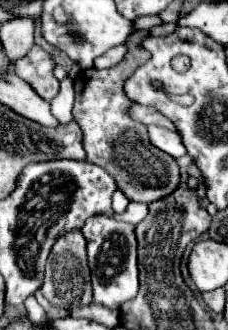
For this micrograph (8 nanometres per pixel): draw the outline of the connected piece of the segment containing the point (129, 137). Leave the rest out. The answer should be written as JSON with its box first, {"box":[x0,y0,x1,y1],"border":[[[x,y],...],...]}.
{"box":[73,31,181,203],"border":[[[135,31],[127,41],[127,57],[111,69],[87,69],[75,77],[75,107],[73,117],[83,131],[83,147],[87,151],[87,161],[107,169],[115,179],[117,187],[131,199],[141,203],[153,203],[171,195],[181,181],[179,165],[171,155],[149,143],[147,127],[129,117],[129,107],[133,101],[125,95],[125,77],[145,63],[151,55],[141,47],[141,39],[147,39],[149,31]]]}

